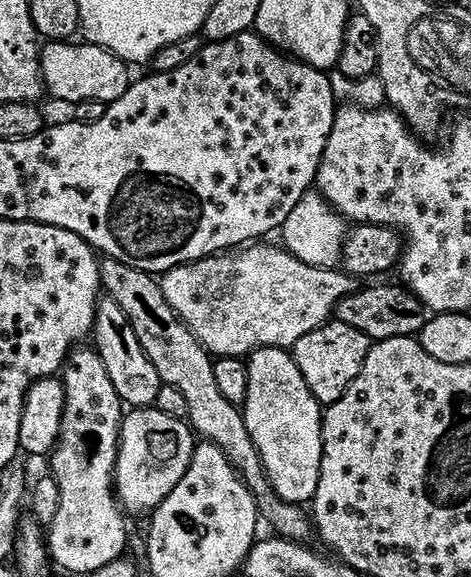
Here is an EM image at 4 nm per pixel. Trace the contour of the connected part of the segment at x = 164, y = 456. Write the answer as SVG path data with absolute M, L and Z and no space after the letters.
M137 407L124 414L121 423L121 444L117 446L115 468L115 497L129 513L152 514L169 498L171 491L179 487L183 475L187 475L195 448L195 433L186 422L164 413L158 407Z

